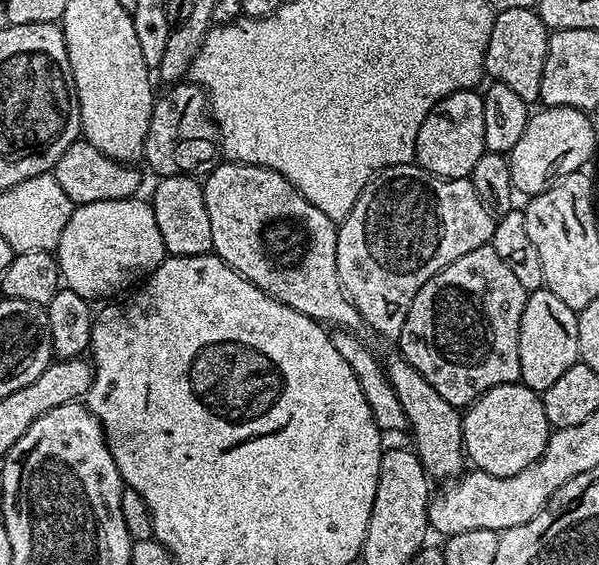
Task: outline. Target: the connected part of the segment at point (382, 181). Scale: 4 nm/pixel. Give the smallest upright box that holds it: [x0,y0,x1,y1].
[335,162,494,340]

